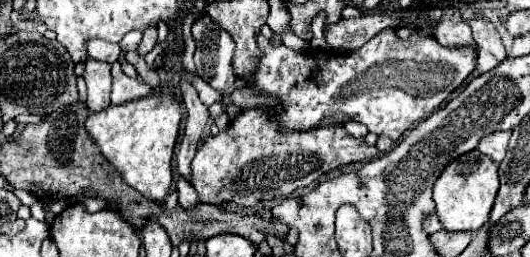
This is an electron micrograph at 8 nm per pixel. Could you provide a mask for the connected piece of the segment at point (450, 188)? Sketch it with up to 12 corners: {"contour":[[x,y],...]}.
{"contour":[[473,149],[433,185],[447,231],[479,231],[499,191],[497,163]]}

